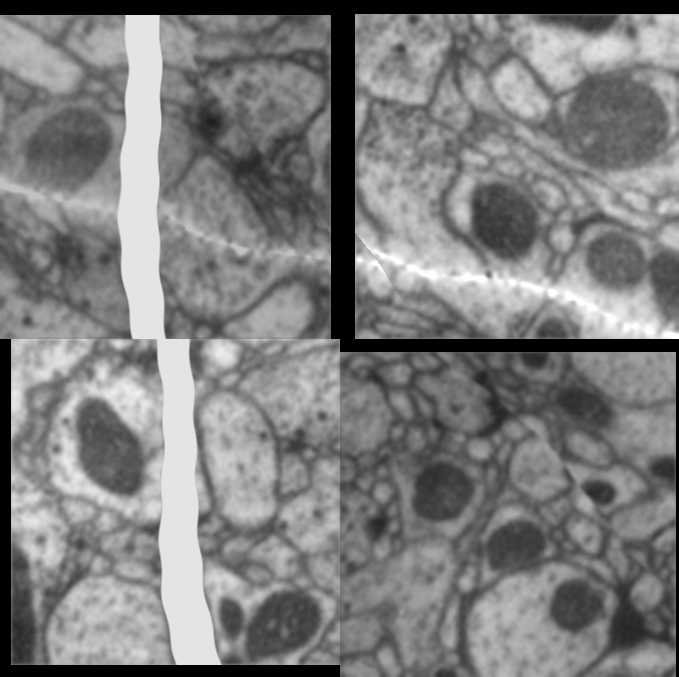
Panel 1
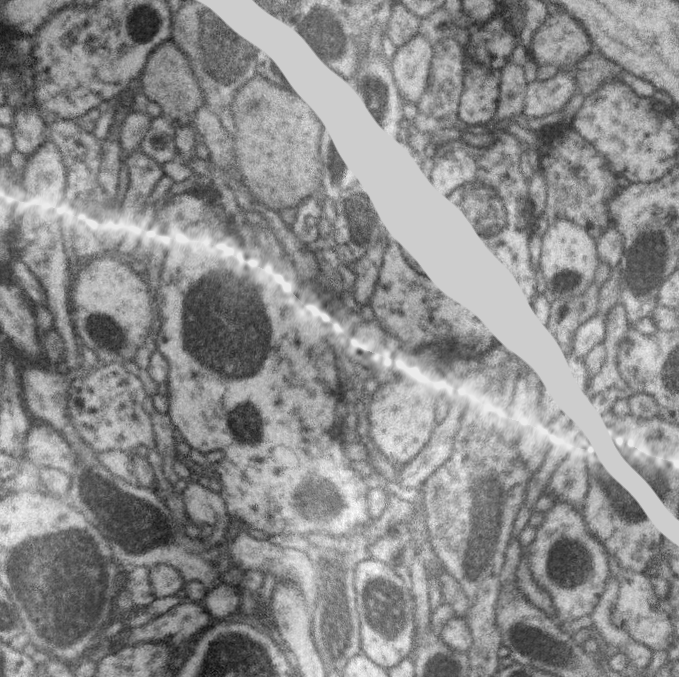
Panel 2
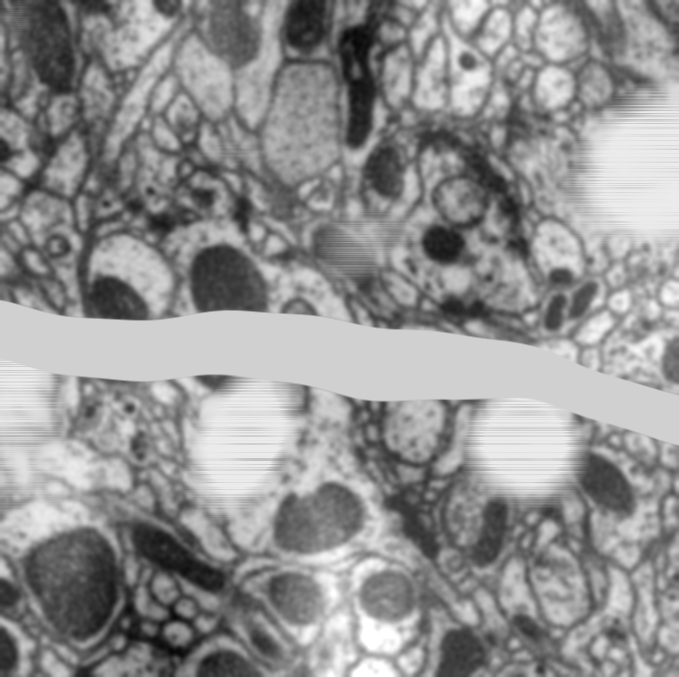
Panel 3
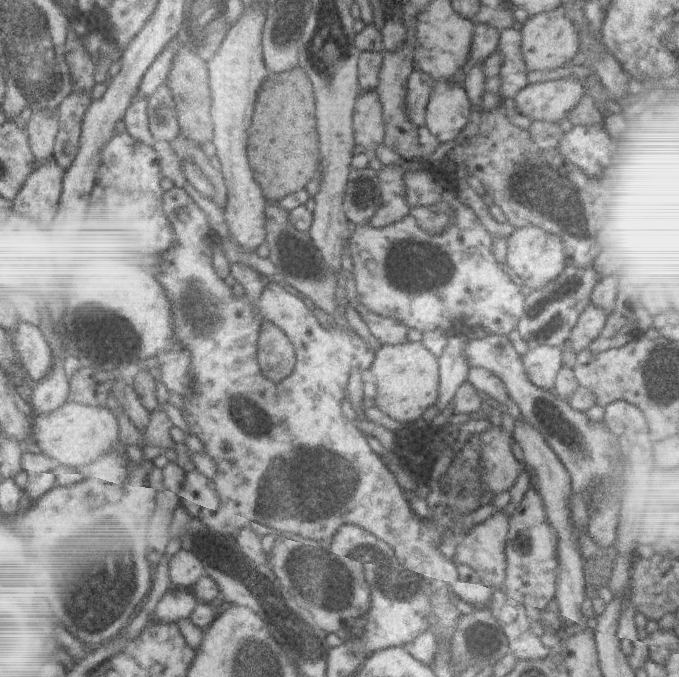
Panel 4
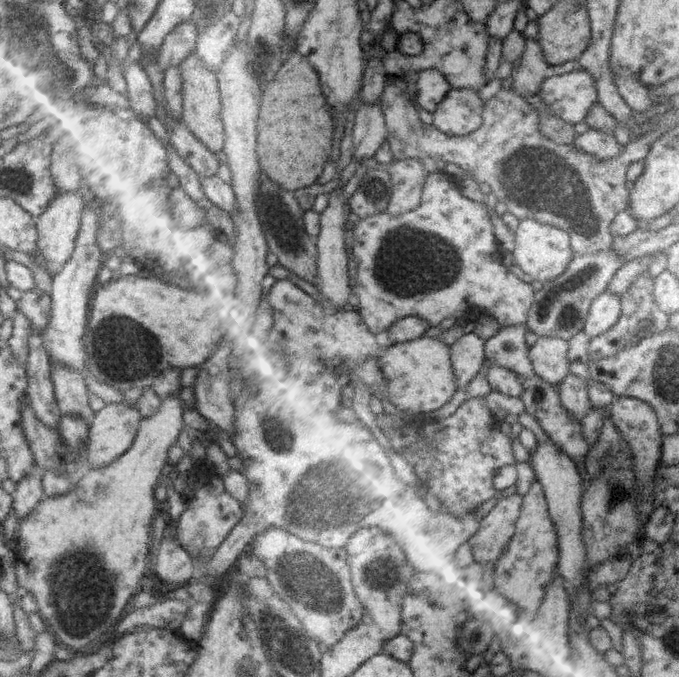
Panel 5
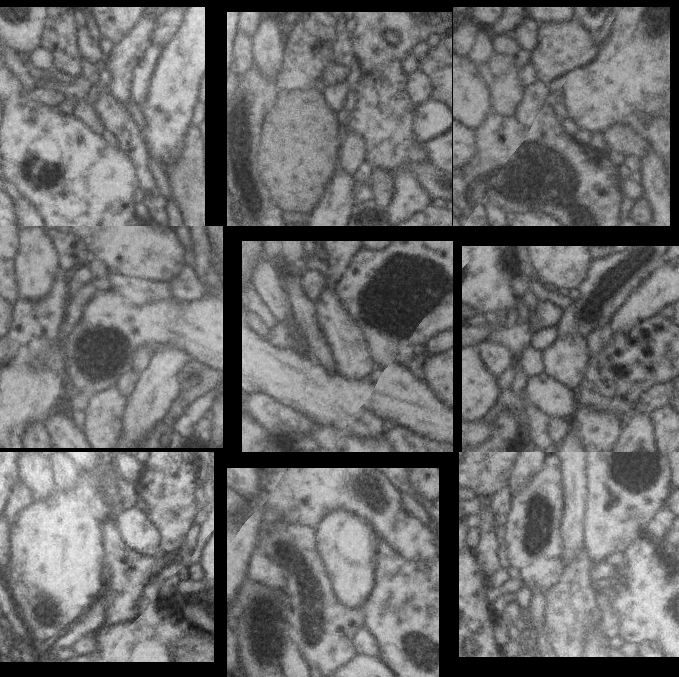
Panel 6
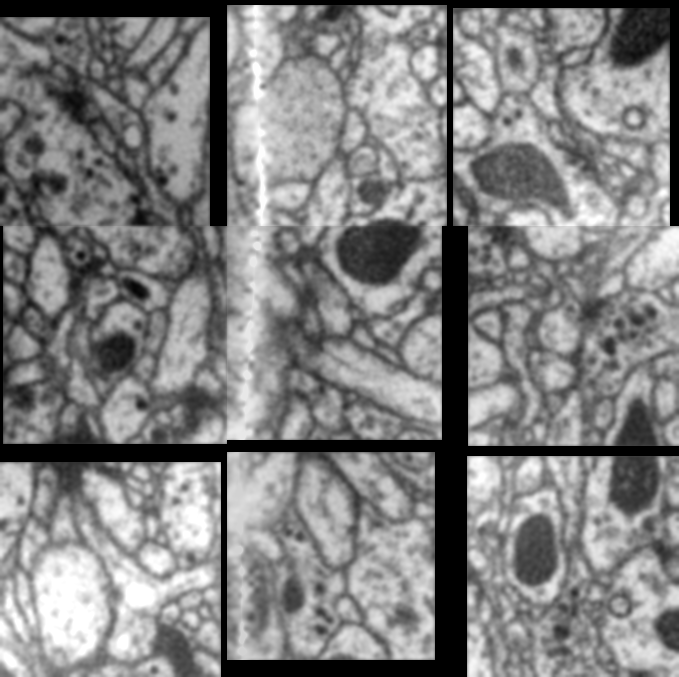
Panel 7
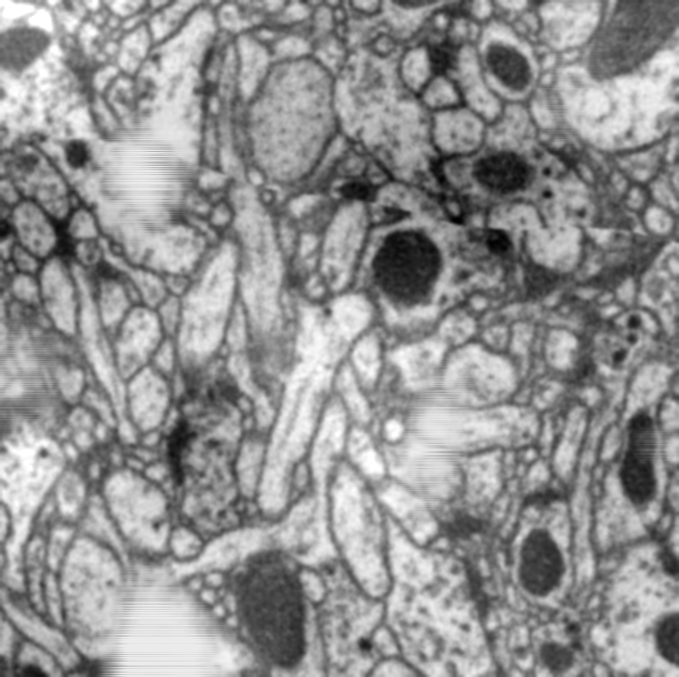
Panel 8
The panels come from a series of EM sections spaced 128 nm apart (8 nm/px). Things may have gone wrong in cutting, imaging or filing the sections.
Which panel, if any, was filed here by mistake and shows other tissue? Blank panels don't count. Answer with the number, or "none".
1

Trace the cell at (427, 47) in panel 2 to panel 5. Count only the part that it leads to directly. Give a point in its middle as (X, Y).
(369, 128)

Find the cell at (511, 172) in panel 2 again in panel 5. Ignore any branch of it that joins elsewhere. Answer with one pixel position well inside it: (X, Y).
(441, 261)

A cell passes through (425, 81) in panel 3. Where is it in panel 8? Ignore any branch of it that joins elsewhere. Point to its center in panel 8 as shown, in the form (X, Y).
(440, 94)

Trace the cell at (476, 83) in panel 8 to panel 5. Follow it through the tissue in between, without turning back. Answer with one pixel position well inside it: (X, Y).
(453, 44)

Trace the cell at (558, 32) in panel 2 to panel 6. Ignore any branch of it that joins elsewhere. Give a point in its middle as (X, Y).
(561, 48)

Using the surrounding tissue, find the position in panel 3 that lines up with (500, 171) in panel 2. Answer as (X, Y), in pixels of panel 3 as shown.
(490, 172)

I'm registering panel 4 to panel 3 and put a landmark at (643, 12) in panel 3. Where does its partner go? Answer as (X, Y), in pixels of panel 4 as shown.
(624, 24)

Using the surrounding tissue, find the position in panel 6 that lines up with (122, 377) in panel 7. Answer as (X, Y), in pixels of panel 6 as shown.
(106, 382)

